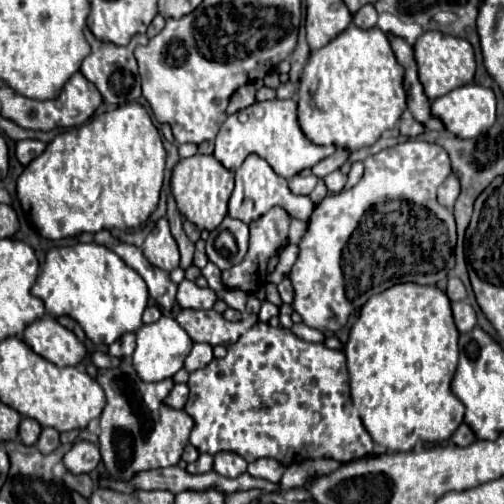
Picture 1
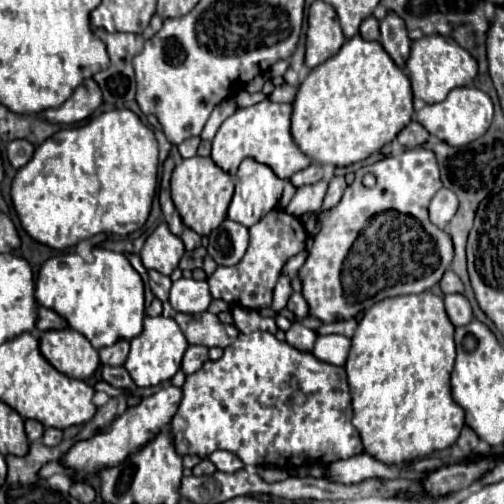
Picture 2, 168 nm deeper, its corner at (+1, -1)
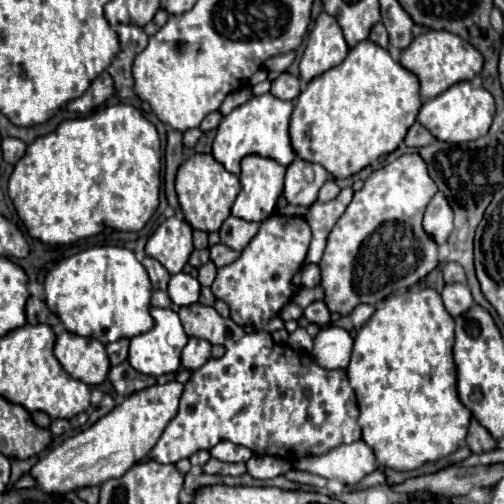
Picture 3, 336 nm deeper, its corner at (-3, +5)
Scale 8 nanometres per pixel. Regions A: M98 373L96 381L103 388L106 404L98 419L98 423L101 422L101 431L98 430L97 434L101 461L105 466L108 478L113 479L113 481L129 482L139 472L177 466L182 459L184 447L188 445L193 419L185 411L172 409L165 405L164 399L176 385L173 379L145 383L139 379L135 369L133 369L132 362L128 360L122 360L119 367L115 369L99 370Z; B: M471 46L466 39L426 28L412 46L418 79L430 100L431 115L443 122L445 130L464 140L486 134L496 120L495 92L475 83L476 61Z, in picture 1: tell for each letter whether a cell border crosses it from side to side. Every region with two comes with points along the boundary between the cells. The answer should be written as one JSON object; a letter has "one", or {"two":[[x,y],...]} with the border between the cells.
{"A":"one","B":{"two":[[474,83],[457,86],[430,102]]}}

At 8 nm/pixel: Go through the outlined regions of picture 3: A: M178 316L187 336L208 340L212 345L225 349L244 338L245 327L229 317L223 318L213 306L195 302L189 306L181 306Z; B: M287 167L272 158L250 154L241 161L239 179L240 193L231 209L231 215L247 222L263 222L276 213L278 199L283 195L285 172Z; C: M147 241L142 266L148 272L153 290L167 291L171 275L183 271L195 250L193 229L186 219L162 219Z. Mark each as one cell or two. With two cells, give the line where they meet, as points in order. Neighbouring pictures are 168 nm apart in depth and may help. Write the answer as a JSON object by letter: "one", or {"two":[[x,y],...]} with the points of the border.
{"A":"one","B":"one","C":{"two":[[147,255],[153,257],[171,274]]}}

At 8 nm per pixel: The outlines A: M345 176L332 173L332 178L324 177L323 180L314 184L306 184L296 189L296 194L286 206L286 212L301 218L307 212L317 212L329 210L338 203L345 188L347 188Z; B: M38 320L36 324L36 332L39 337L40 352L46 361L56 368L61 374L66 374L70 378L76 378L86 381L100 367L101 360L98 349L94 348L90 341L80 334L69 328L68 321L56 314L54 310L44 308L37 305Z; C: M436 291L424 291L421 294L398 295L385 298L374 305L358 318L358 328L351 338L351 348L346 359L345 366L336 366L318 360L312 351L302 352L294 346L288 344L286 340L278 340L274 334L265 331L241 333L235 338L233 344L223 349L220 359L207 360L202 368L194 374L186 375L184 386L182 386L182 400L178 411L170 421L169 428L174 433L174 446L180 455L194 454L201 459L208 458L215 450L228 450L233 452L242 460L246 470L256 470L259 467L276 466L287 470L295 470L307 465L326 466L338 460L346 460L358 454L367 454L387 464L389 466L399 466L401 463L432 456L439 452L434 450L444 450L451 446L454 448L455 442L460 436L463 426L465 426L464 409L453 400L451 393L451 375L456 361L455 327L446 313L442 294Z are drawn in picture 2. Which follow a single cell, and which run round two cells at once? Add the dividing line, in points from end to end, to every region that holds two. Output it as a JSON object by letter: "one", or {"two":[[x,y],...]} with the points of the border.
{"A":{"two":[[328,178],[324,194],[321,210]]},"B":{"two":[[68,327],[46,329],[38,334]]},"C":{"two":[[342,367],[345,369],[349,387],[352,408],[350,421],[359,434],[364,450]]}}

